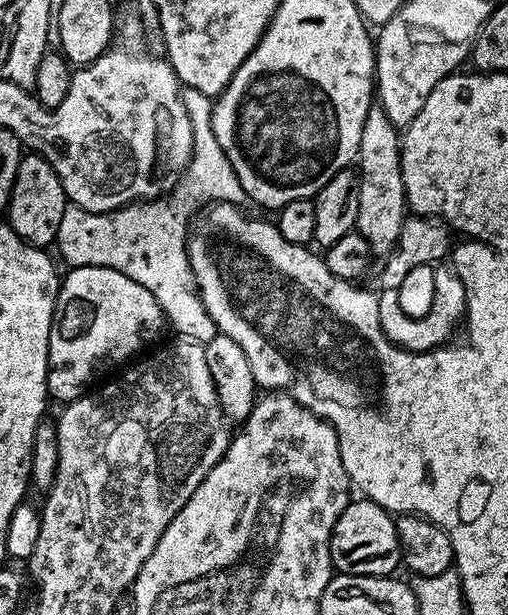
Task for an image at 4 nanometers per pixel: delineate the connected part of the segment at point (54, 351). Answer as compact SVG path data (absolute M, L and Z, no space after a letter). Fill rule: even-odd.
M79 265L70 268L68 272L69 274L61 277L61 290L57 292L53 326L49 336L49 374L47 375L49 396L54 402L57 400L61 401L60 403L76 401L94 384L92 381L96 377L104 378L114 372L112 369L116 365L124 366L130 359L136 358L138 356L136 353L144 345L152 346L154 344L152 341L167 329L165 312L161 310L159 303L155 303L155 295L151 295L151 291L143 287L143 283L135 283L135 279L127 279L123 271L115 271L111 267Z

